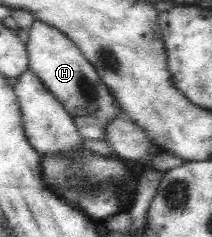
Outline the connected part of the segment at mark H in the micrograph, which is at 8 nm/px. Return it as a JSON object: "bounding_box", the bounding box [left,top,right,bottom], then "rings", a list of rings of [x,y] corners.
{"bounding_box":[26,20,122,141],"rings":[[[34,20],[34,23],[30,29],[30,39],[26,43],[28,68],[38,75],[46,88],[66,109],[83,141],[106,141],[108,122],[116,120],[118,112],[122,111],[118,101],[100,78],[96,67],[72,40],[39,20]]]}

